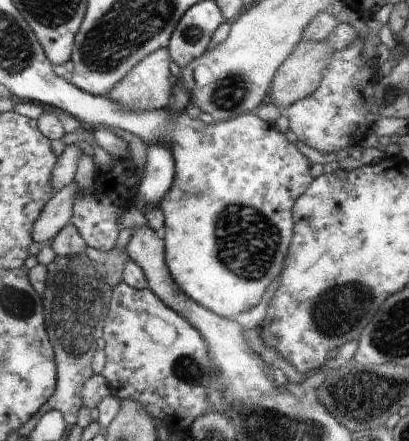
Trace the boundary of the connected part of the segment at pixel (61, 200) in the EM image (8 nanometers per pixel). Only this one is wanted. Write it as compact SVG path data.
M76 182L63 187L59 193L54 193L46 207L33 223L31 235L33 241L41 244L51 243L52 239L71 222L73 215L73 201L78 186Z

